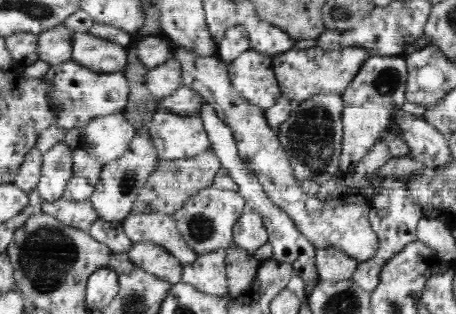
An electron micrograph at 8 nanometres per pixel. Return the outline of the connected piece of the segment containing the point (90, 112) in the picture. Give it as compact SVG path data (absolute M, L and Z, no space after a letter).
M37 60L33 65L22 68L20 77L25 80L43 80L46 106L53 118L53 126L66 133L71 129L87 128L95 118L124 114L127 104L130 103L130 86L123 72L94 73L71 61L57 66L47 66Z

